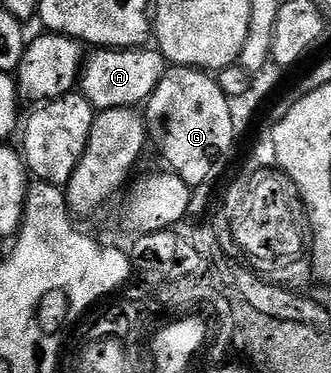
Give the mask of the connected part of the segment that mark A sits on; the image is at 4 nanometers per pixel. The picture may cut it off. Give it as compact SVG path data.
M154 47L132 49L99 48L91 59L85 62L80 74L80 92L93 103L95 110L124 107L133 109L147 104L157 89L157 84L165 77L168 62Z

